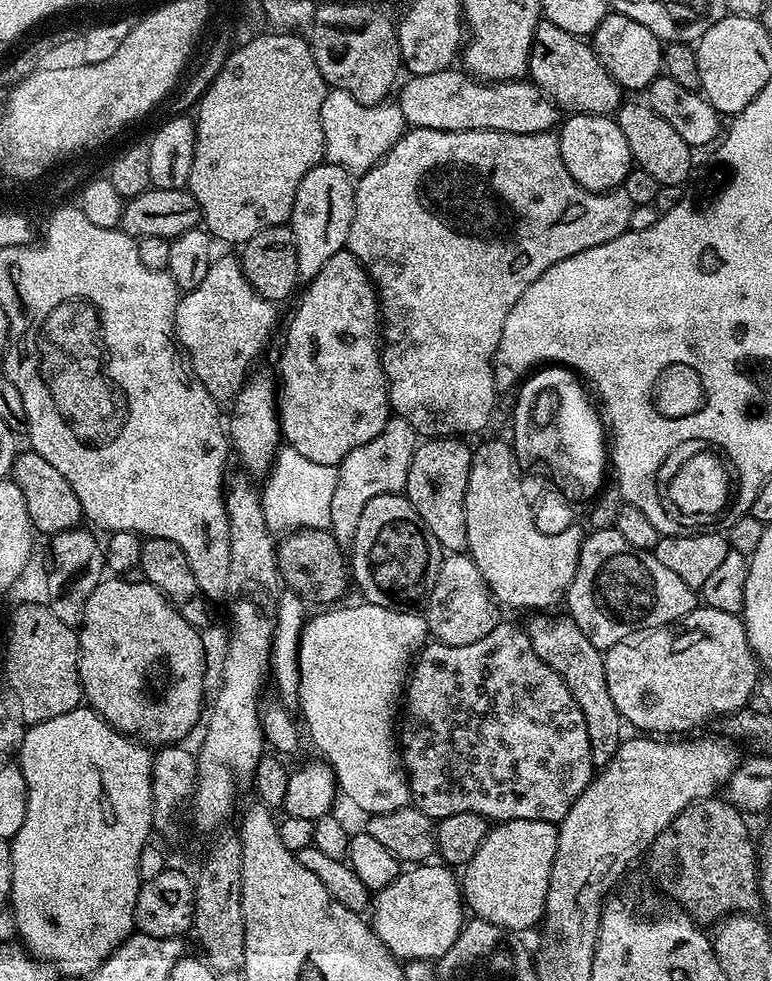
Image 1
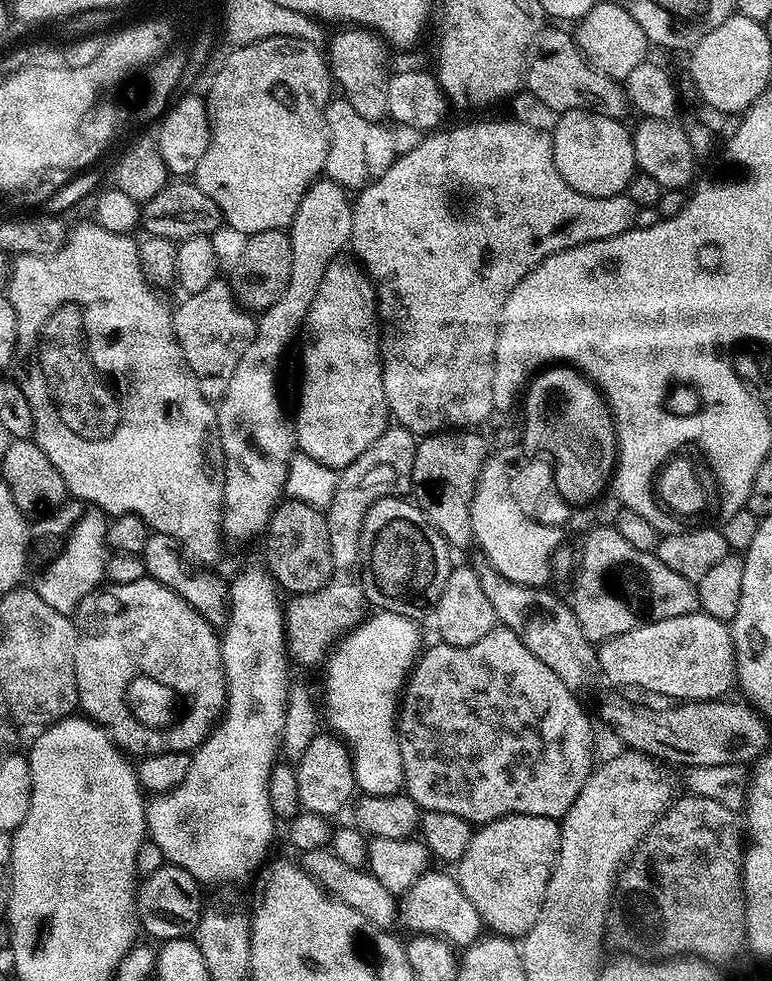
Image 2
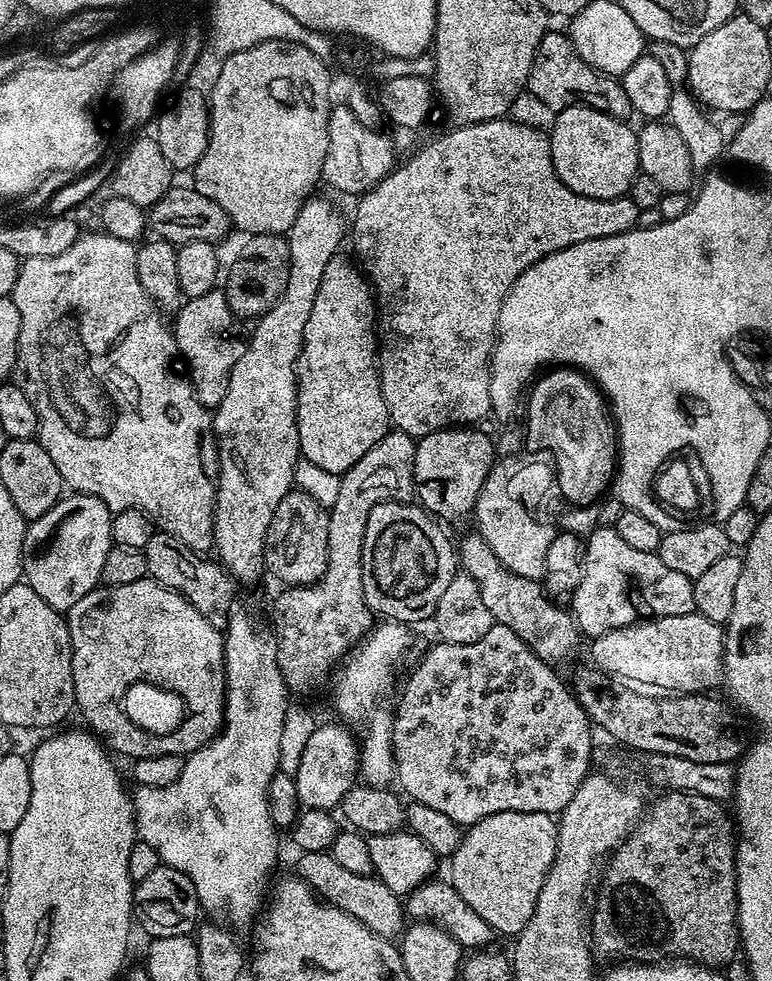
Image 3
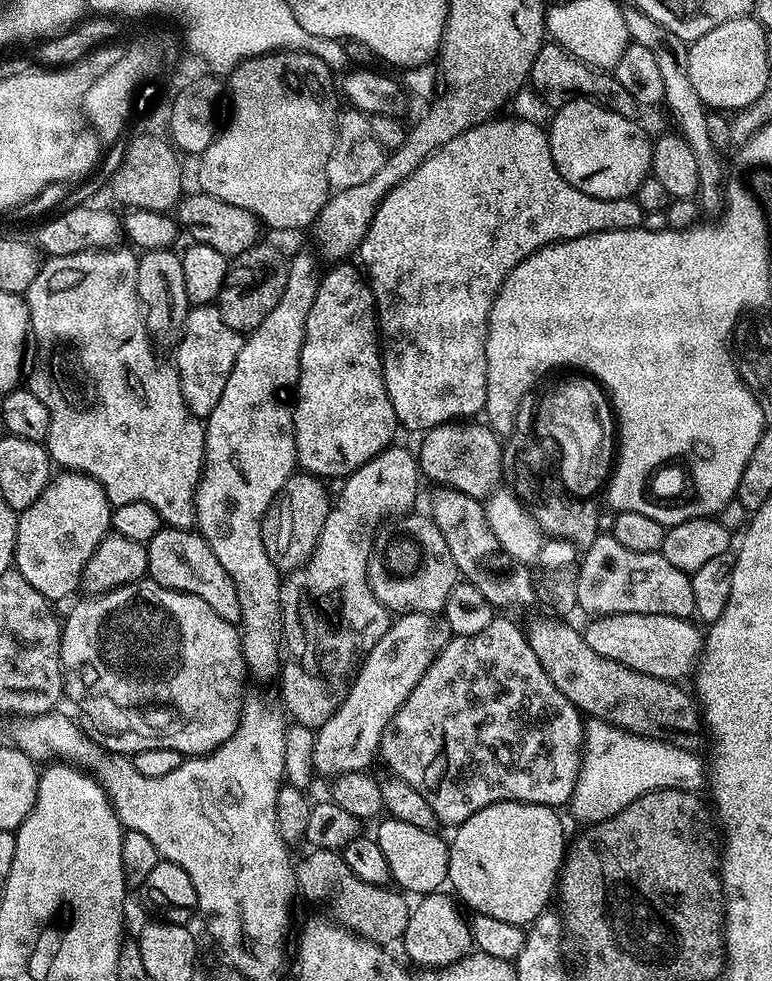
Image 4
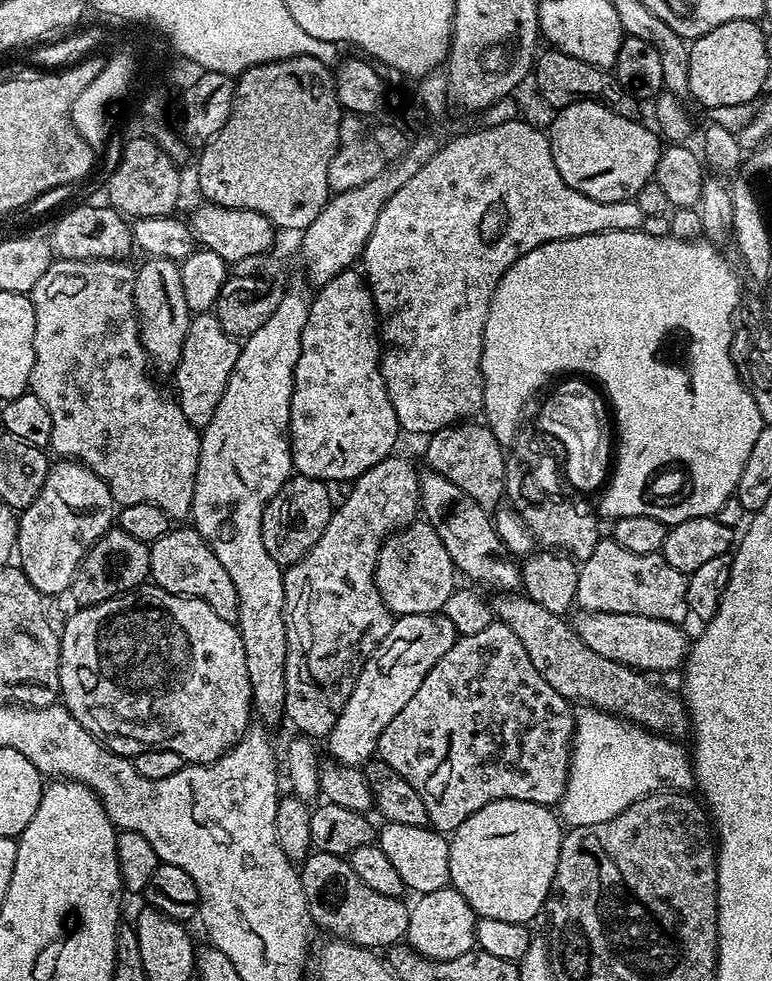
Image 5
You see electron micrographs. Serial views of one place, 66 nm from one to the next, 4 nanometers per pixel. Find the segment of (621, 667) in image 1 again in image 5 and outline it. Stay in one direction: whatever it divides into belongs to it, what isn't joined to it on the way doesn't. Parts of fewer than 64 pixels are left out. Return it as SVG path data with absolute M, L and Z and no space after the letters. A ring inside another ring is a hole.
M584 612L574 620L574 627L582 642L586 642L586 646L590 646L594 654L602 654L602 658L610 658L645 674L668 672L671 668L679 669L690 647L690 636L683 632L685 629L681 625L638 614Z

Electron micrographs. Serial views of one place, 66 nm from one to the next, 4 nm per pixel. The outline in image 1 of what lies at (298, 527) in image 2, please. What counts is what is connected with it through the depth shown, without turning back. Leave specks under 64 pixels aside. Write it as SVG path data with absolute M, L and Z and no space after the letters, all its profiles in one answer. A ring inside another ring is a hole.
M297 528L287 533L277 545L276 565L280 571L281 581L297 596L305 601L320 604L316 606L332 606L348 592L350 588L350 564L346 559L345 549L335 540L328 528Z

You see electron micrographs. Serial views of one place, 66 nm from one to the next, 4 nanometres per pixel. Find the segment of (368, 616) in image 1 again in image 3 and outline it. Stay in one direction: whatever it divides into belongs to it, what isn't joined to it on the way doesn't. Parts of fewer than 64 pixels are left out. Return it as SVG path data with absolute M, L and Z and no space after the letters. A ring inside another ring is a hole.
M400 622L377 623L344 657L335 677L336 712L341 716L337 717L349 725L358 724L364 731L364 740L362 736L359 741L359 775L369 788L388 788L396 780L396 759L392 749L393 713L384 709L382 698L391 690L392 679L396 676L396 663L408 648L408 632L404 628L407 627Z

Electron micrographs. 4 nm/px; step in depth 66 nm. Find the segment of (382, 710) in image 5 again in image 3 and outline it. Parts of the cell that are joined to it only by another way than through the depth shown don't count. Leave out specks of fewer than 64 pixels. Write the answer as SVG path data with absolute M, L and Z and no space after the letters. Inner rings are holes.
M321 723L316 727L314 734L310 734L306 741L306 750L302 750L295 778L298 786L296 796L304 808L339 809L348 791L357 783L360 770L360 746L357 737L352 737L343 723L335 723Z

